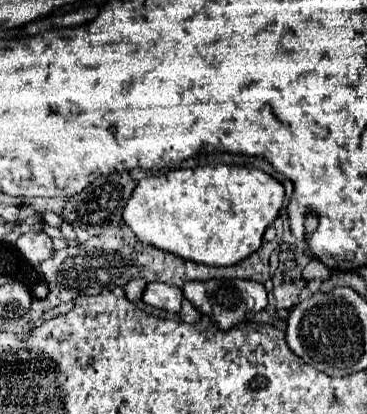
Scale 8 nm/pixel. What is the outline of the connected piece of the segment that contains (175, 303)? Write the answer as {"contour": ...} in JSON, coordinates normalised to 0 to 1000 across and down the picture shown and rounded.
{"contour":[[[403,684],[398,703],[387,713],[392,732],[447,746],[447,751],[474,751],[474,756],[490,751],[496,722],[501,722],[496,698],[485,698],[474,688],[452,688],[452,684]]]}

